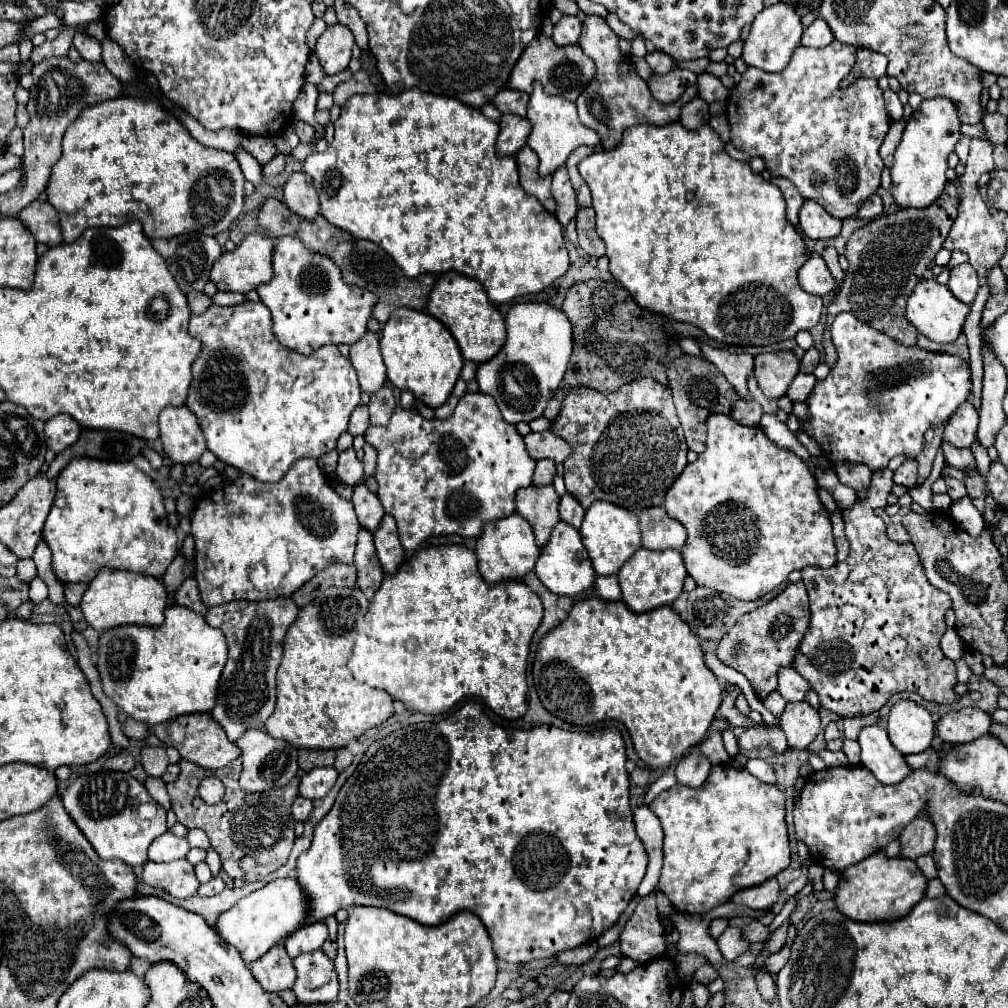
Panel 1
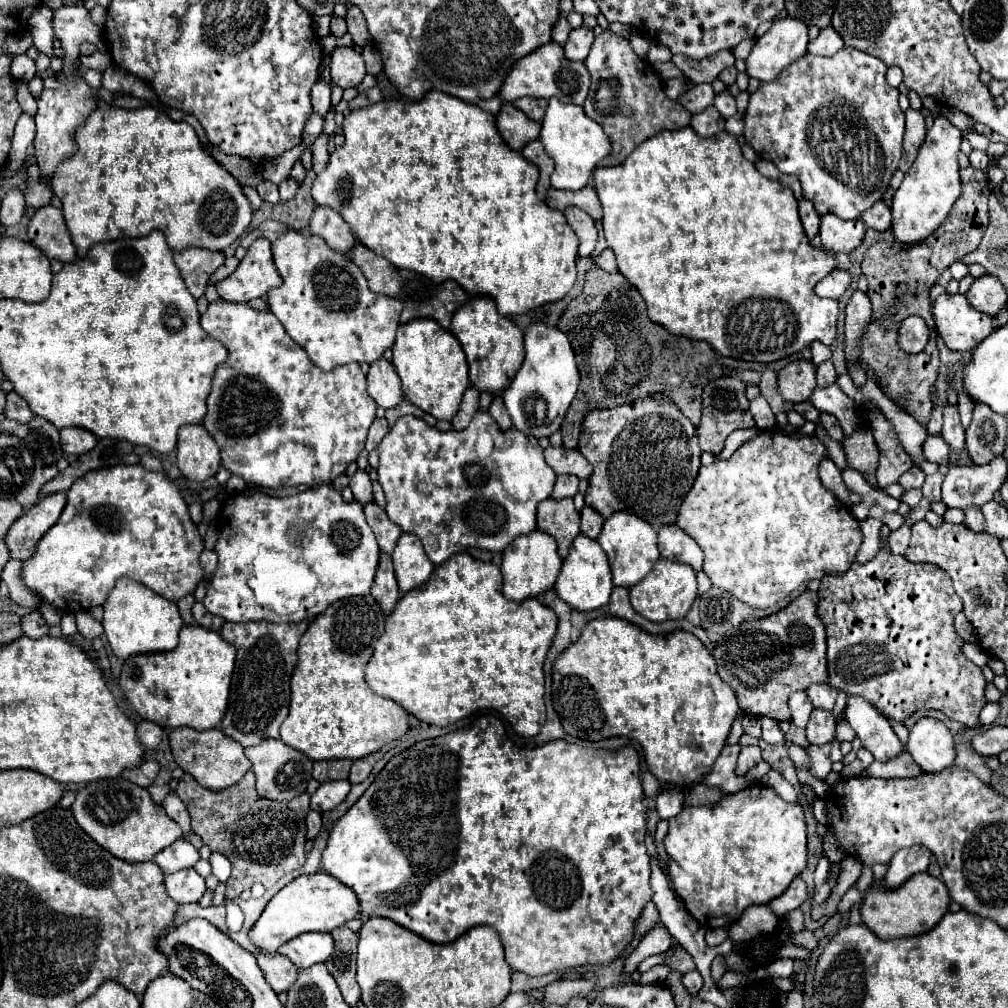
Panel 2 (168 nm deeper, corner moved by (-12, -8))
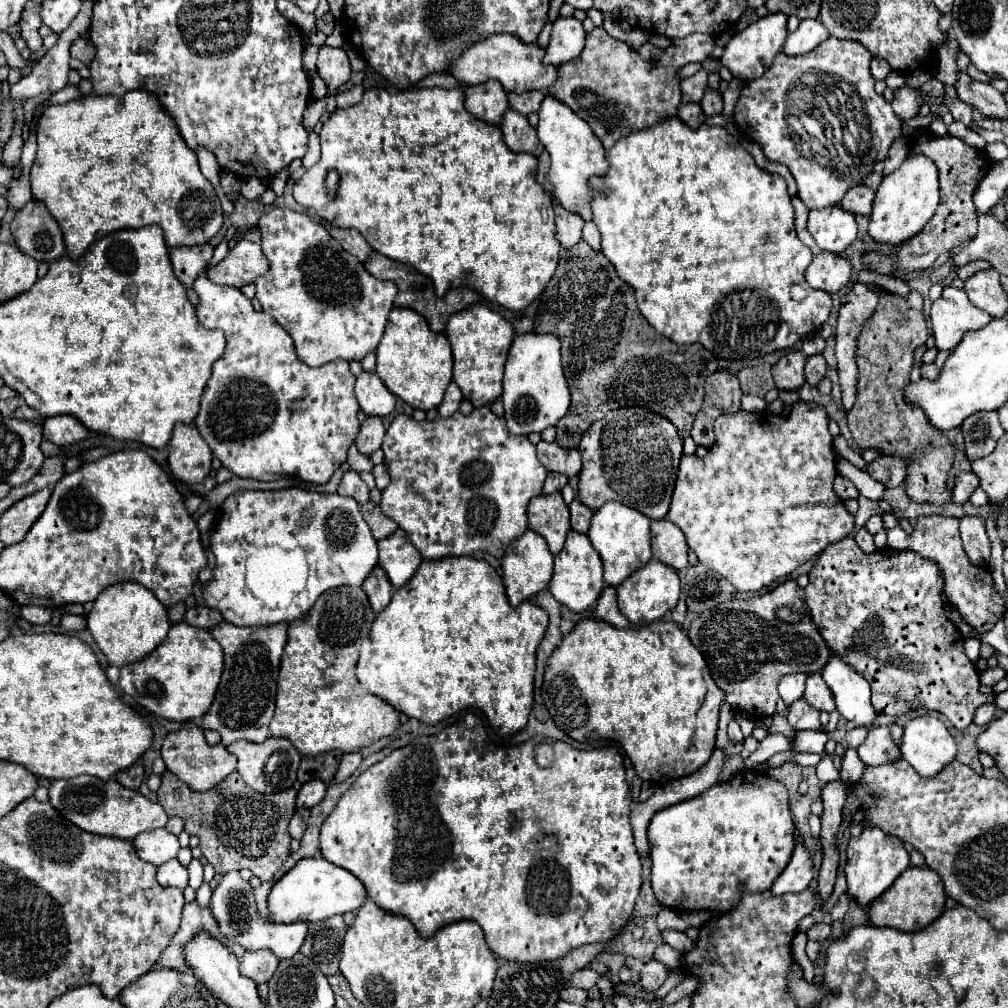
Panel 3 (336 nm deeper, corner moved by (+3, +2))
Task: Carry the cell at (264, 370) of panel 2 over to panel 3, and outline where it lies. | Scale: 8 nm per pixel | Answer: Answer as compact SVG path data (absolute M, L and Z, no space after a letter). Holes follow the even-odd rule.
M228 240L214 248L214 254L193 288L199 296L195 316L205 328L221 330L227 338L223 356L213 364L211 378L201 396L201 408L195 418L195 426L209 444L211 452L221 464L235 476L253 480L273 480L271 474L291 474L305 482L327 484L331 474L347 458L347 450L359 432L359 404L353 392L355 376L349 370L349 362L333 360L319 368L305 366L293 348L291 336L265 312L257 312L249 298L233 286L213 284L207 278L207 269L218 264L228 253Z

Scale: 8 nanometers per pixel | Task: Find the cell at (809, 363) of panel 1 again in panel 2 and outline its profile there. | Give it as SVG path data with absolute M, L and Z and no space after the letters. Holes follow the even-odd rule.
M824 362L818 366L818 372L816 372L816 378L818 378L818 386L830 386L836 382L836 370L834 370L834 364L832 362Z

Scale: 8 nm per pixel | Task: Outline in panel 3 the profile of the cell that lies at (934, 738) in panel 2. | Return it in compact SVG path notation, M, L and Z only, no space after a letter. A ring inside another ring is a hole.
M917 716L903 728L901 754L921 776L929 778L955 760L957 746L939 718Z

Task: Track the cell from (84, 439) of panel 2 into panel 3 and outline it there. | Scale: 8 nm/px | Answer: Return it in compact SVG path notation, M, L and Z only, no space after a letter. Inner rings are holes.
M53 416L43 422L43 436L57 444L57 446L67 446L83 440L87 436L87 428L73 416Z

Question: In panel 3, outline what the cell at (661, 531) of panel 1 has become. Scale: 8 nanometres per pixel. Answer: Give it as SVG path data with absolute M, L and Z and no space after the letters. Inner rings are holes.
M651 520L651 550L655 560L677 570L687 568L687 540L671 520Z

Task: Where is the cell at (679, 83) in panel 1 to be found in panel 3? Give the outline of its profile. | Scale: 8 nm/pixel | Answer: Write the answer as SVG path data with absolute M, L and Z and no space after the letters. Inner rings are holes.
M699 70L697 74L685 78L681 82L683 102L701 102L705 88L707 88L707 72L705 70Z

